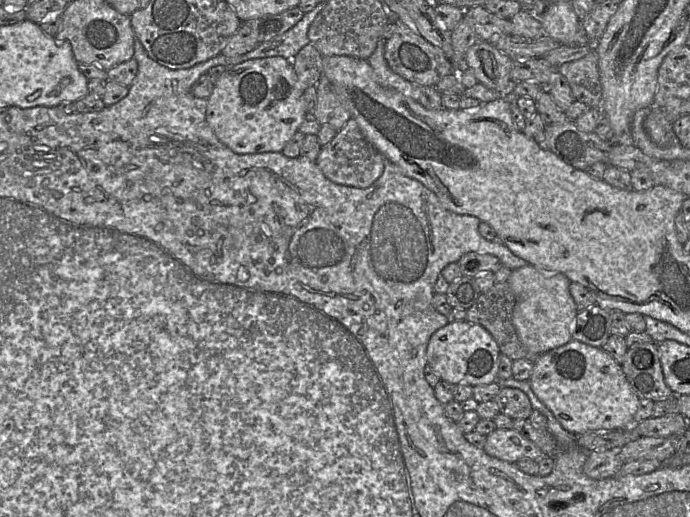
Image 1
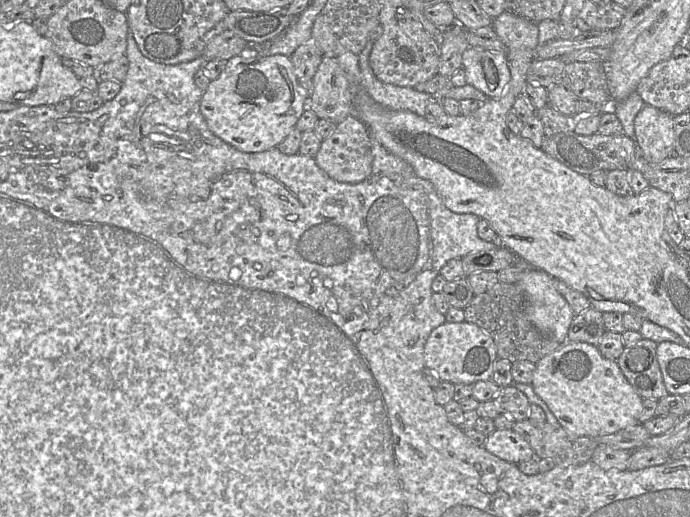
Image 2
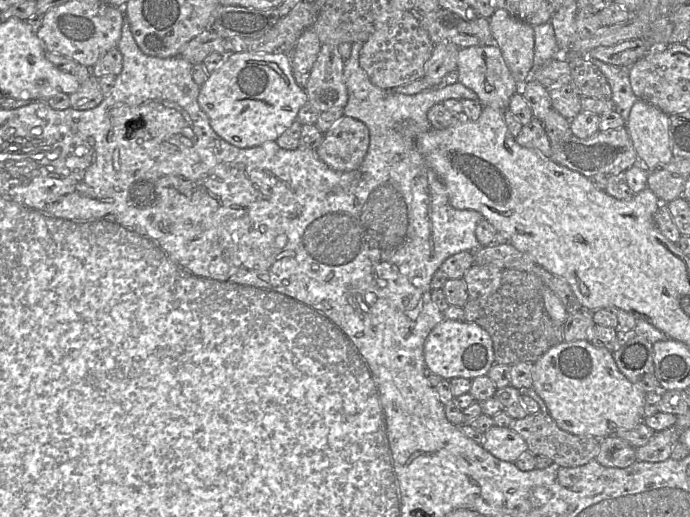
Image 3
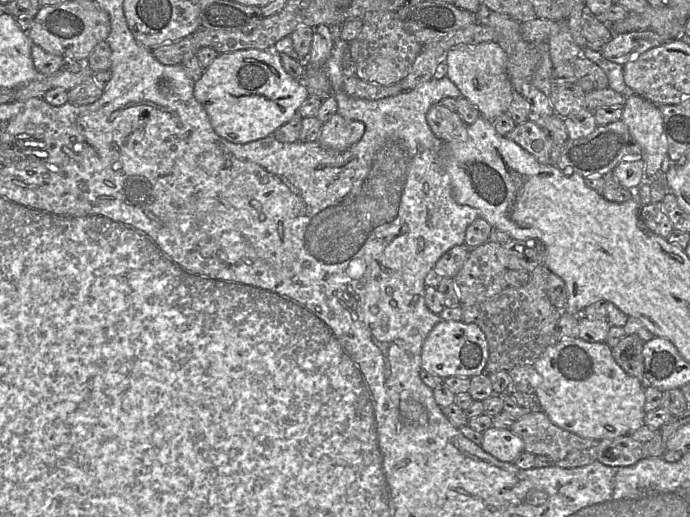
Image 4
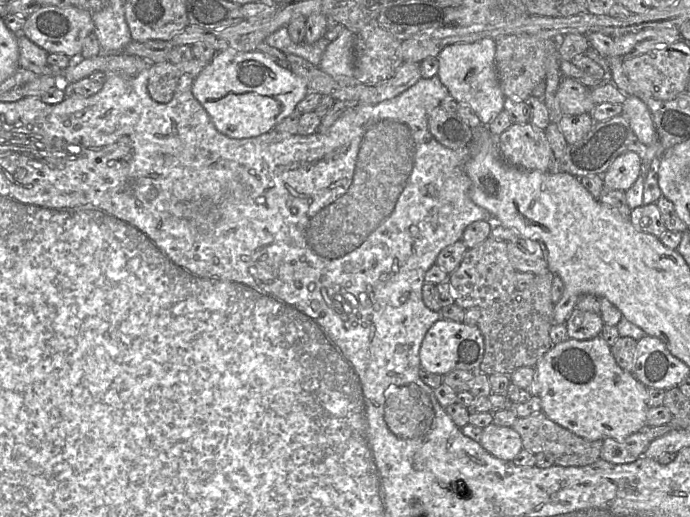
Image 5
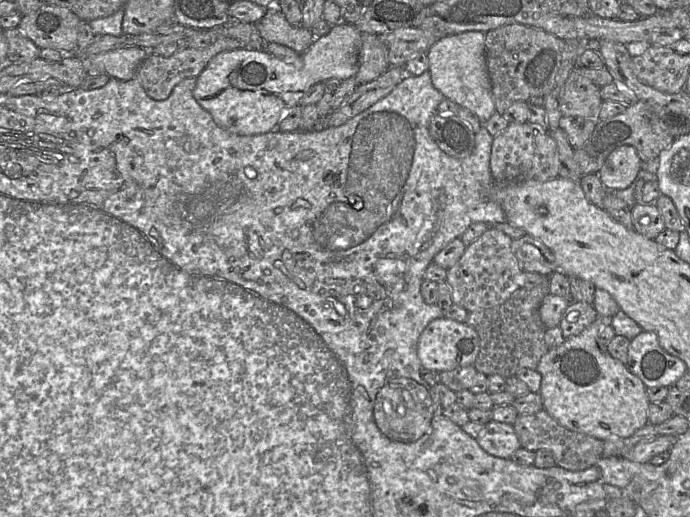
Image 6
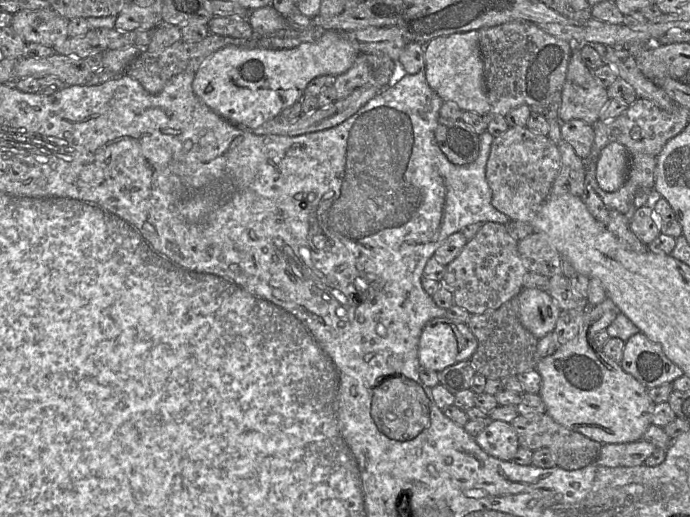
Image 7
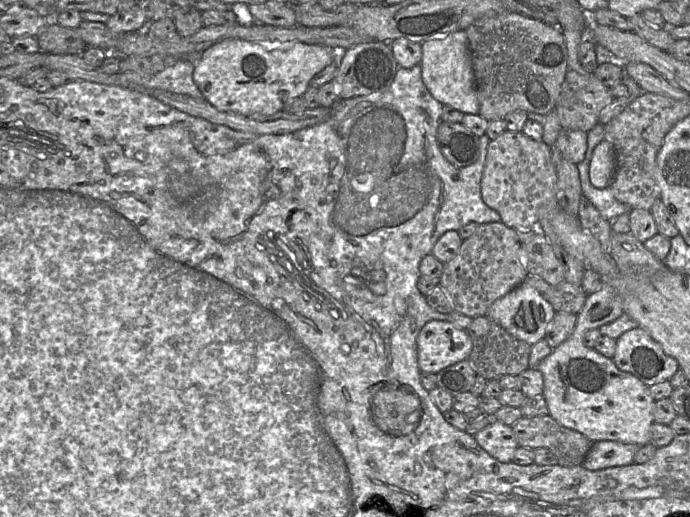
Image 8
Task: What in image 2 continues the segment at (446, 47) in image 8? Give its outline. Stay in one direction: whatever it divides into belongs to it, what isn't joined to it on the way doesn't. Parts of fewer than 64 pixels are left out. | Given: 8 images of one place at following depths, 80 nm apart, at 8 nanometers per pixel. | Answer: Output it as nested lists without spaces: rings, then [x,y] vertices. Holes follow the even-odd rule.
[[[469,47],[462,56],[467,84],[483,92],[488,99],[503,96],[510,81],[506,53]]]

